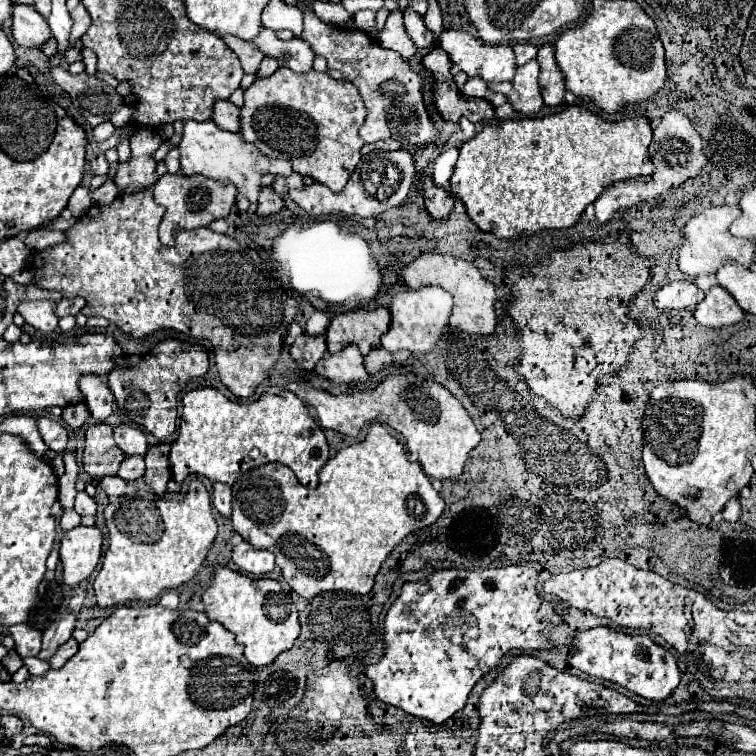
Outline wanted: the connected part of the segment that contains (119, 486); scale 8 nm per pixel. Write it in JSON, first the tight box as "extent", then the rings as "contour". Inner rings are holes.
{"extent":[99,476,129,498],"contour":[[[107,476],[107,480],[101,480],[99,484],[101,484],[101,488],[107,492],[107,496],[115,496],[115,498],[127,496],[127,486],[129,486],[129,482],[121,480],[119,476]]]}

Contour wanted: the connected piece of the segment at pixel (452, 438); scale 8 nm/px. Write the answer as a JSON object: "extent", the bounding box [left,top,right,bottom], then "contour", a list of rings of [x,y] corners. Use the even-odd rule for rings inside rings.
{"extent":[289,374,481,480],"contour":[[[289,374],[291,380],[289,388],[297,390],[299,396],[313,406],[317,412],[317,418],[325,430],[335,430],[345,436],[359,436],[359,432],[367,424],[385,424],[391,426],[395,432],[399,432],[409,452],[419,454],[419,462],[425,468],[425,472],[435,480],[457,480],[463,474],[463,466],[469,458],[469,452],[479,444],[481,434],[477,432],[473,420],[461,406],[461,402],[441,384],[427,382],[421,376],[403,374],[403,376],[389,376],[381,386],[377,386],[371,392],[351,392],[333,396],[329,392],[313,390],[305,382],[299,380],[299,376]]]}

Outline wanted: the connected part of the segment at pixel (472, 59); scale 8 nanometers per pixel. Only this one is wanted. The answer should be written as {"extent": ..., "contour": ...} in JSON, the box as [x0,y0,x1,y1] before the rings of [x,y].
{"extent":[441,32,515,82],"contour":[[[443,32],[441,48],[451,56],[451,62],[467,76],[481,76],[487,82],[505,82],[515,76],[515,54],[511,46],[491,46],[467,32]]]}

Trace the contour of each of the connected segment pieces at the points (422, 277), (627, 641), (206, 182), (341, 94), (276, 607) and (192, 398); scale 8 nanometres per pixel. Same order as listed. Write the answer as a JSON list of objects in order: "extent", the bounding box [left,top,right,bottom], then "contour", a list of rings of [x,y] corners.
[{"extent":[403,254,497,336],"contour":[[[423,254],[403,270],[403,278],[409,288],[417,290],[421,286],[441,286],[453,296],[455,306],[453,306],[453,316],[449,324],[451,330],[467,332],[467,334],[481,334],[481,336],[495,332],[495,326],[497,326],[497,314],[493,306],[497,300],[495,286],[487,282],[473,264],[453,258],[453,256]]]},{"extent":[569,626,681,702],"contour":[[[599,626],[587,632],[575,632],[573,644],[575,650],[571,650],[569,654],[569,666],[589,676],[619,684],[645,700],[665,702],[679,686],[681,676],[675,658],[647,636],[629,636],[623,634],[621,630]]]},{"extent":[153,174,237,246],"contour":[[[163,174],[157,184],[153,186],[155,202],[165,206],[167,212],[163,216],[163,222],[159,226],[159,240],[163,246],[175,244],[175,234],[179,230],[193,230],[201,226],[209,226],[213,220],[225,218],[233,206],[237,188],[233,184],[221,186],[215,180],[209,180],[207,176],[181,176],[181,174]]]},{"extent":[239,66,367,192],"contour":[[[281,66],[273,76],[255,78],[255,82],[251,84],[251,88],[245,90],[245,106],[241,108],[241,132],[239,132],[239,134],[241,134],[245,140],[249,140],[251,144],[255,144],[257,150],[261,150],[265,156],[269,156],[269,158],[287,158],[287,160],[291,160],[293,170],[295,170],[297,174],[301,174],[301,176],[311,176],[315,182],[321,182],[321,184],[329,186],[333,192],[341,192],[341,190],[345,188],[347,180],[351,178],[351,174],[353,174],[357,162],[361,160],[359,150],[361,150],[361,146],[363,146],[363,140],[359,138],[359,128],[361,128],[363,120],[365,120],[365,114],[367,114],[367,110],[365,110],[365,104],[363,104],[363,100],[361,100],[361,96],[359,96],[359,90],[355,88],[355,84],[343,82],[343,80],[335,80],[335,78],[331,78],[329,74],[321,74],[321,72],[315,72],[315,70],[309,72],[309,74],[305,74],[305,76],[301,76],[301,74],[293,72],[291,68]]]},{"extent":[203,566,299,666],"contour":[[[221,566],[215,570],[215,584],[209,586],[203,594],[203,606],[211,620],[221,622],[237,636],[237,642],[245,648],[245,658],[253,666],[271,664],[281,652],[291,650],[299,636],[297,608],[277,580],[251,580],[245,574]]]},{"extent":[169,388,329,492],"contour":[[[199,388],[189,392],[183,398],[183,414],[181,414],[181,424],[179,424],[179,438],[171,446],[171,482],[169,482],[169,492],[179,492],[181,484],[187,476],[191,474],[201,474],[209,478],[211,482],[223,482],[223,484],[235,484],[235,480],[257,466],[269,464],[269,462],[279,462],[289,466],[299,482],[307,488],[317,488],[319,484],[319,470],[325,466],[329,460],[329,444],[325,440],[323,430],[319,424],[313,420],[307,404],[299,400],[293,392],[281,388],[281,394],[275,394],[273,390],[267,390],[259,400],[249,402],[249,404],[235,404],[221,392],[213,388]]]}]

